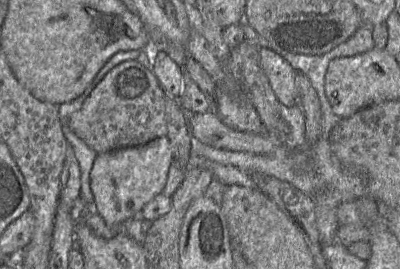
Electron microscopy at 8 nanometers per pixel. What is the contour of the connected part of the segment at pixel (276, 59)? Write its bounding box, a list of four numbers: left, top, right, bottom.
[258,47,296,106]

